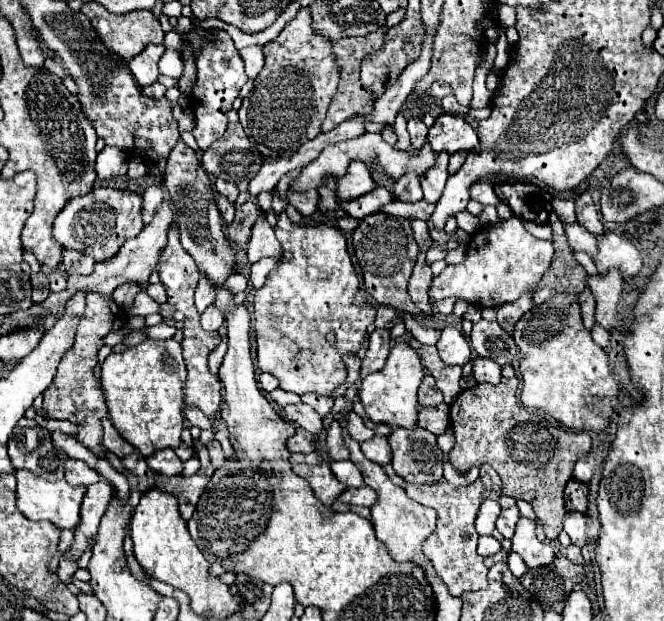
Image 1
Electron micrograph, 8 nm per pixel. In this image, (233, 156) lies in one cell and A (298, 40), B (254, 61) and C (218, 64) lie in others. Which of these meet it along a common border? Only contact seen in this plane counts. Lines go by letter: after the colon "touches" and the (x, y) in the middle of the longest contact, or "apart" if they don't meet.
A: touches (249, 140)
B: apart
C: touches (218, 138)

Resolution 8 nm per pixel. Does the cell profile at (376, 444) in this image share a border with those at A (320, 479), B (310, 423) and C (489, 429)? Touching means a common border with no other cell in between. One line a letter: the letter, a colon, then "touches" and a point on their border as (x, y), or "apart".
A: apart
B: apart
C: apart

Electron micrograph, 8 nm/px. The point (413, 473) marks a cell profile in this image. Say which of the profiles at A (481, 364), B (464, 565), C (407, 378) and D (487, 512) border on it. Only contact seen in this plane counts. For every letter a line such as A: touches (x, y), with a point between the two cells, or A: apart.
A: apart
B: touches (424, 484)
C: touches (406, 428)
D: apart

